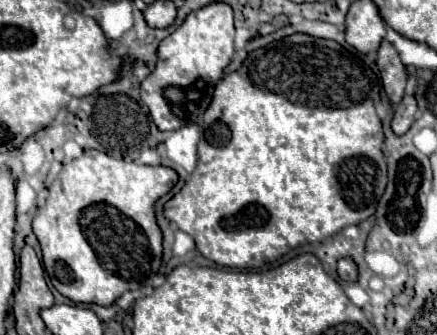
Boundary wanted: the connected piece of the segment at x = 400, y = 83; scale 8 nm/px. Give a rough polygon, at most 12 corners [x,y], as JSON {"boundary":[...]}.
{"boundary":[[385,39],[377,65],[391,103],[405,91],[405,67],[395,47]]}

